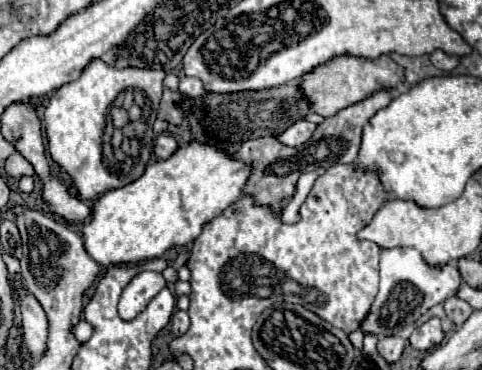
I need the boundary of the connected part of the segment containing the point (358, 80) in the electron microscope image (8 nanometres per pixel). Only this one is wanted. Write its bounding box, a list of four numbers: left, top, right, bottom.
[299,56,403,116]

